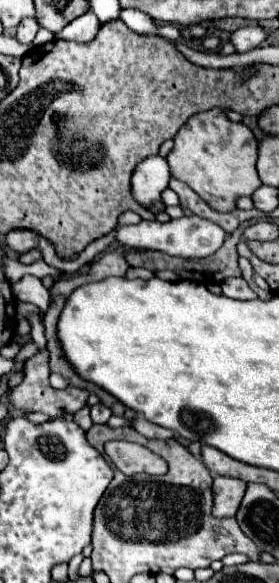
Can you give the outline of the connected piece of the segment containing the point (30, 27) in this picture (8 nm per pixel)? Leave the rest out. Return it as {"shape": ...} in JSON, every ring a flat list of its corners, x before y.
{"shape":[[28,18,28,20,22,20,20,26,18,26,18,32,16,32,16,40,22,42,22,44,30,44,38,32,38,22,34,18]]}

